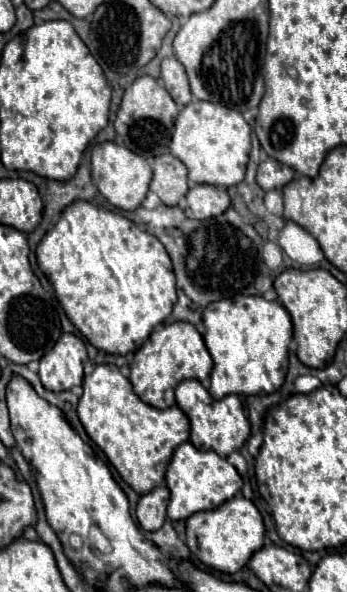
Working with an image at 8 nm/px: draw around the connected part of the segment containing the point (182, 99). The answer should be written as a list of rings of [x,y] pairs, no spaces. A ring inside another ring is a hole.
[[[175,56],[165,58],[161,62],[161,78],[163,78],[163,84],[165,84],[167,92],[177,102],[179,108],[183,108],[185,104],[189,104],[193,100],[185,68],[183,68],[183,64]]]

